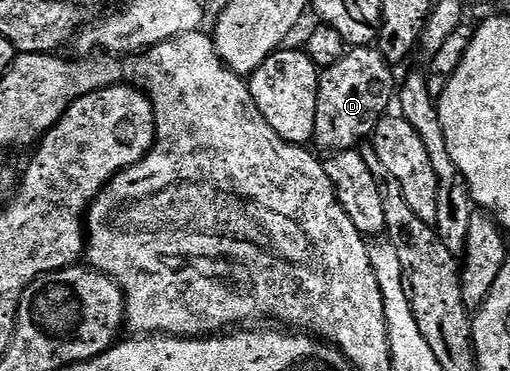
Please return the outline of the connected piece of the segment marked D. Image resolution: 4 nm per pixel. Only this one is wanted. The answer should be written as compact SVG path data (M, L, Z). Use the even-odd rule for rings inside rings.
M374 45L351 46L341 60L326 67L320 73L317 88L314 145L326 152L338 152L356 149L364 140L370 139L381 115L390 111L387 110L390 106L392 109L397 94L397 78L395 82L395 74L391 70L394 70L392 63L387 62Z

